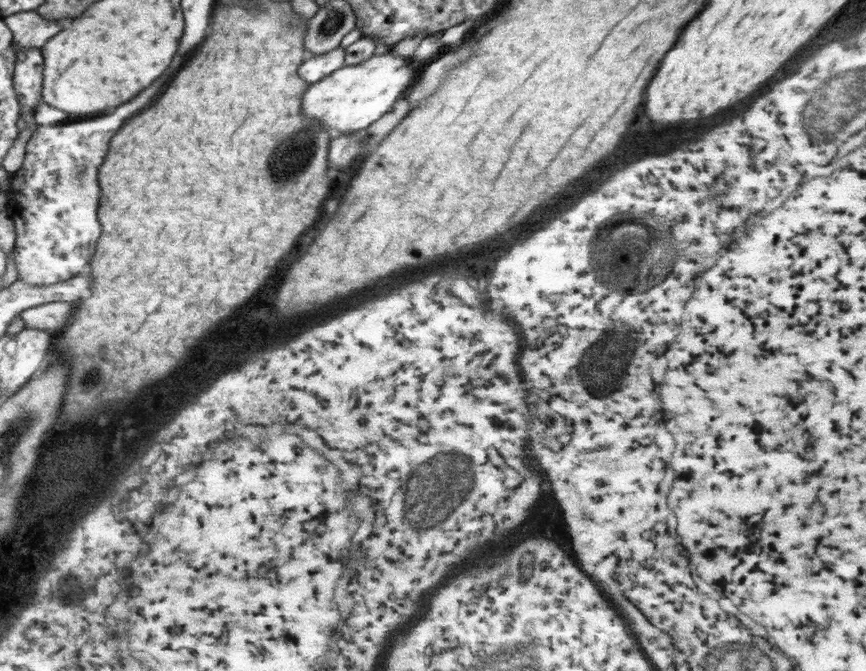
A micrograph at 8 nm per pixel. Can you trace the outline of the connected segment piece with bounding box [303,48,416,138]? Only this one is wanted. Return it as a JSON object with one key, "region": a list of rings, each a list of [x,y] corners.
{"region":[[[390,48],[388,51],[379,50],[377,53],[356,66],[344,66],[313,84],[304,97],[304,110],[310,120],[316,120],[324,126],[324,130],[336,136],[354,134],[358,130],[368,128],[386,112],[392,110],[394,102],[402,96],[402,92],[412,84],[416,70],[408,66],[404,57]]]}

